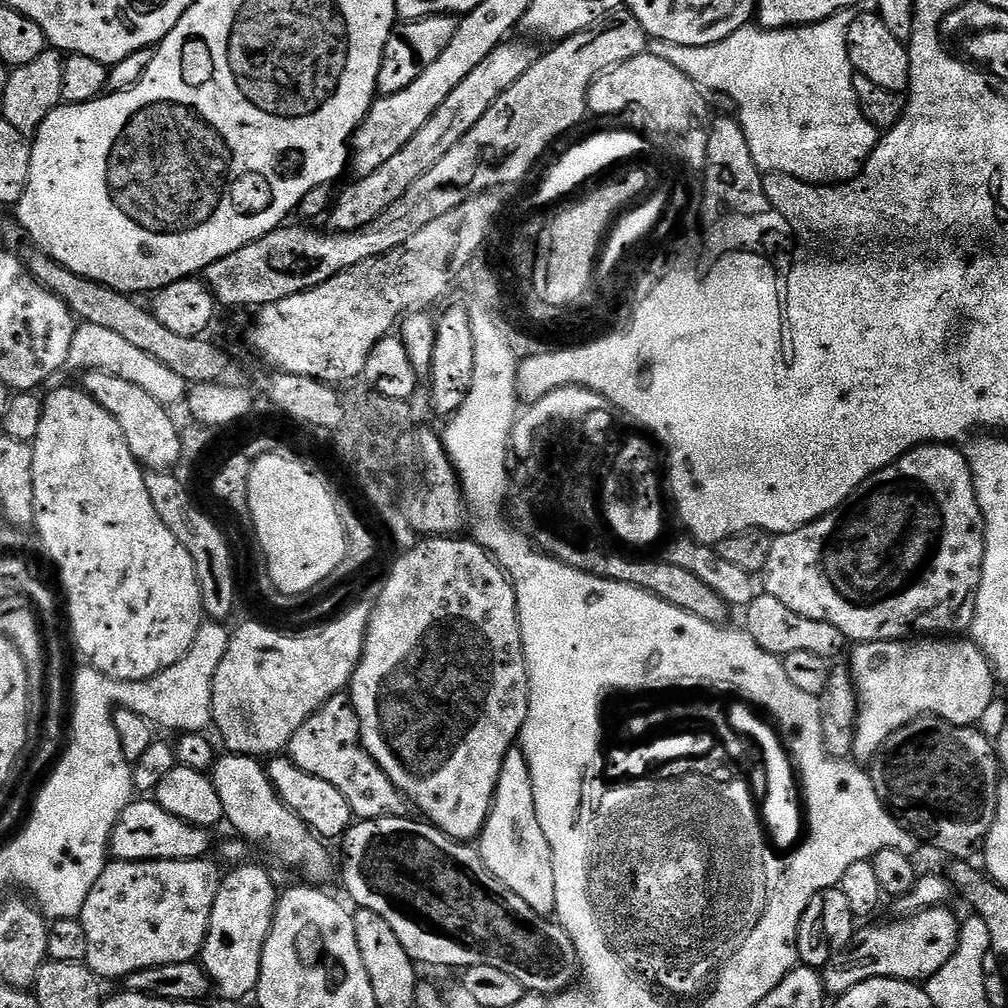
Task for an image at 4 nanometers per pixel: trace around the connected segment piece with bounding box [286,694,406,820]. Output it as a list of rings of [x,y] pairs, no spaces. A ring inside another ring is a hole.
[[[351,695],[330,697],[314,715],[306,718],[306,722],[298,726],[286,752],[299,768],[306,770],[306,774],[314,774],[330,782],[330,786],[342,790],[342,794],[350,802],[352,815],[356,820],[405,815],[404,796],[396,789],[394,782],[386,778],[378,762],[374,762],[374,758],[360,741],[360,723]]]

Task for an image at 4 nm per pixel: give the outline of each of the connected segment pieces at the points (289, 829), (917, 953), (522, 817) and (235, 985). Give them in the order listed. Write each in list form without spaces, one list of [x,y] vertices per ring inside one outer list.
[[[235,754],[221,755],[212,765],[210,775],[214,782],[214,790],[218,790],[218,798],[222,798],[224,820],[236,831],[233,833],[237,837],[243,838],[249,845],[257,844],[260,848],[269,848],[286,867],[297,868],[308,879],[305,881],[320,882],[316,880],[324,880],[331,874],[332,860],[328,857],[329,845],[317,836],[306,822],[302,822],[302,818],[298,818],[298,814],[294,814],[294,810],[290,810],[290,806],[286,806],[286,802],[282,802],[282,798],[278,798],[268,777],[267,767],[257,757]]]
[[[948,906],[923,908],[921,912],[904,914],[896,918],[900,920],[888,920],[885,924],[872,924],[876,922],[868,922],[865,923],[868,924],[865,928],[857,927],[853,931],[848,945],[822,970],[825,993],[829,997],[839,998],[845,996],[850,990],[854,990],[854,986],[874,978],[926,982],[934,974],[938,974],[938,970],[942,970],[942,966],[946,966],[946,962],[950,962],[950,958],[955,954],[960,945],[962,920],[961,917],[956,917],[950,909],[951,907]]]
[[[513,746],[502,762],[492,808],[478,837],[478,851],[490,874],[498,878],[518,898],[523,898],[530,910],[541,914],[555,913],[554,862],[550,842],[542,832],[534,806],[534,786],[524,750]]]
[[[241,862],[231,869],[232,873],[225,875],[220,881],[220,889],[218,890],[218,898],[214,898],[214,910],[210,914],[210,926],[208,927],[208,933],[204,939],[204,950],[202,953],[202,963],[204,969],[208,972],[208,978],[211,981],[211,987],[217,992],[220,991],[220,996],[224,1000],[240,1000],[243,996],[251,997],[256,991],[258,986],[258,978],[260,977],[260,963],[262,962],[262,950],[264,949],[264,943],[266,938],[270,934],[272,929],[272,919],[276,913],[276,901],[278,899],[278,887],[272,881],[272,876],[263,868],[260,864],[248,864],[249,862]]]

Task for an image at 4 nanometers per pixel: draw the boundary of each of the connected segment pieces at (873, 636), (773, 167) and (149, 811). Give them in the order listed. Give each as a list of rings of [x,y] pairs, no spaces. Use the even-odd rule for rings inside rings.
[[[921,444],[919,448],[911,448],[905,456],[899,456],[898,459],[891,461],[882,470],[878,470],[870,478],[866,478],[866,482],[862,482],[850,493],[841,504],[834,510],[830,510],[830,514],[826,514],[822,518],[818,518],[814,522],[810,522],[806,526],[802,526],[798,530],[790,530],[789,532],[781,532],[772,536],[772,545],[770,546],[770,559],[767,560],[766,566],[762,573],[764,579],[763,591],[767,595],[778,598],[778,602],[783,602],[785,606],[790,606],[790,610],[794,610],[794,614],[802,614],[802,618],[814,618],[814,622],[830,622],[830,626],[838,626],[838,630],[842,630],[845,641],[859,642],[861,644],[869,644],[870,642],[878,642],[879,640],[903,640],[911,637],[913,634],[964,634],[971,629],[972,619],[974,618],[974,610],[976,609],[976,595],[978,594],[978,586],[982,582],[982,566],[984,565],[984,519],[982,518],[982,510],[978,506],[978,498],[974,490],[974,482],[972,481],[972,471],[968,465],[967,455],[963,451],[960,452],[959,447],[952,444]]]
[[[847,8],[817,24],[801,24],[798,28],[749,26],[710,46],[674,46],[652,40],[650,51],[653,56],[666,58],[666,62],[678,66],[678,70],[701,89],[724,92],[732,99],[746,142],[750,142],[750,154],[754,154],[754,162],[761,173],[781,172],[817,186],[831,186],[856,177],[881,138],[878,129],[866,122],[854,94],[848,31],[856,15],[856,8]]]
[[[136,798],[131,804],[126,805],[122,810],[122,814],[118,818],[118,822],[112,827],[112,842],[110,845],[110,852],[117,860],[202,860],[209,855],[208,852],[212,848],[213,833],[207,828],[199,828],[190,822],[182,822],[182,818],[174,818],[174,814],[170,814],[166,810],[162,810],[162,806],[156,803],[152,798]]]

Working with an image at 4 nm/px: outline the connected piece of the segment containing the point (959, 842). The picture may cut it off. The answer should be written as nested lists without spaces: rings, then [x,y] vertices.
[[[919,716],[911,720],[906,726],[902,726],[880,748],[879,752],[870,761],[870,775],[878,794],[884,797],[887,807],[893,816],[916,837],[921,845],[929,844],[940,852],[949,852],[952,858],[968,858],[971,852],[979,853],[984,847],[984,839],[990,834],[990,826],[994,822],[994,810],[998,802],[998,786],[1002,779],[1002,765],[998,759],[997,749],[979,732],[979,727],[965,726],[963,724],[951,724],[949,720],[941,720],[938,716]]]

